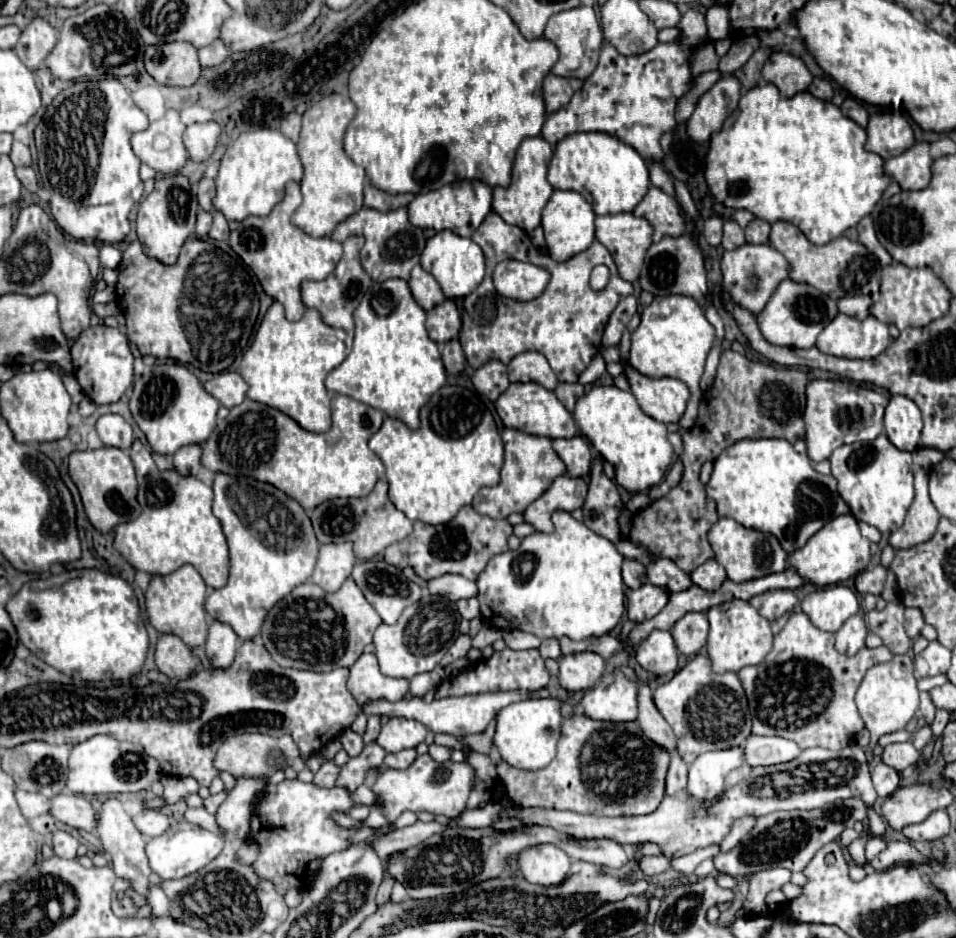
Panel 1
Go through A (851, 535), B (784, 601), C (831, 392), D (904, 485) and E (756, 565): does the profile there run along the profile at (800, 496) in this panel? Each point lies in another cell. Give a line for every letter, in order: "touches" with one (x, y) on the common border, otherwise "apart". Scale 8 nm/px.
A: touches (817, 531)
B: apart
C: touches (809, 457)
D: touches (839, 493)
E: touches (759, 530)

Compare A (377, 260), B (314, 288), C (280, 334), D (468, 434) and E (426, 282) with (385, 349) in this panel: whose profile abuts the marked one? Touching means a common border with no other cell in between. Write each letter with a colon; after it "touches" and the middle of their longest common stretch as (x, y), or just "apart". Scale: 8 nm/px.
A: touches (390, 278)
B: touches (358, 305)
C: touches (333, 369)
D: touches (419, 412)
E: touches (414, 298)

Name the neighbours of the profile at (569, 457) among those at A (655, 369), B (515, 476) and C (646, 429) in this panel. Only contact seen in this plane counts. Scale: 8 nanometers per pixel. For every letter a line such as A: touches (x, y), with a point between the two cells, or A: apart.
A: apart
B: touches (558, 456)
C: touches (588, 441)

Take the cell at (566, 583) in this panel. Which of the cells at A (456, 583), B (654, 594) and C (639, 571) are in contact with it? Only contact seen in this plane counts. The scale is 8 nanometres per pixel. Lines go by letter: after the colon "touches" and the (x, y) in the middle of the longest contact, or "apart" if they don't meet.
A: touches (476, 588)
B: touches (625, 599)
C: touches (621, 574)

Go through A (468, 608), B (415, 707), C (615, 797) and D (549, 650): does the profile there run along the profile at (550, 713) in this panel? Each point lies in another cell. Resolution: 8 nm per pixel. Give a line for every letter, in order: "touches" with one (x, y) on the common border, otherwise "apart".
A: apart
B: touches (511, 703)
C: touches (543, 767)
D: apart

